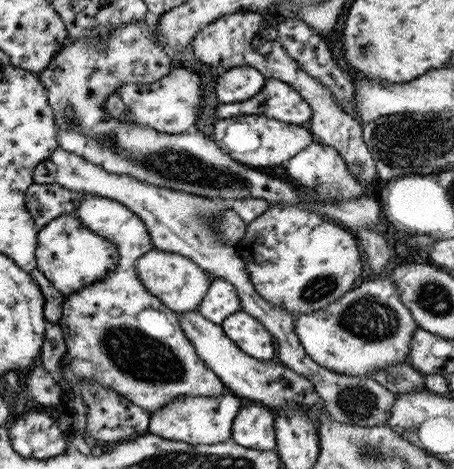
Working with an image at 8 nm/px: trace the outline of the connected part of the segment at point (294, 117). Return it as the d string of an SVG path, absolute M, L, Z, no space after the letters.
M263 77L263 89L255 97L221 105L217 115L221 119L235 115L263 116L293 126L307 127L311 108L287 83L273 77Z

